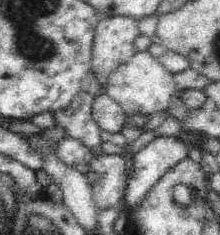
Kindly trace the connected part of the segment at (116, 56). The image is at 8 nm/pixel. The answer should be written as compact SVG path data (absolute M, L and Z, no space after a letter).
M128 16L100 18L92 40L91 73L102 90L110 73L126 62L134 50L134 38L140 34L138 20Z

